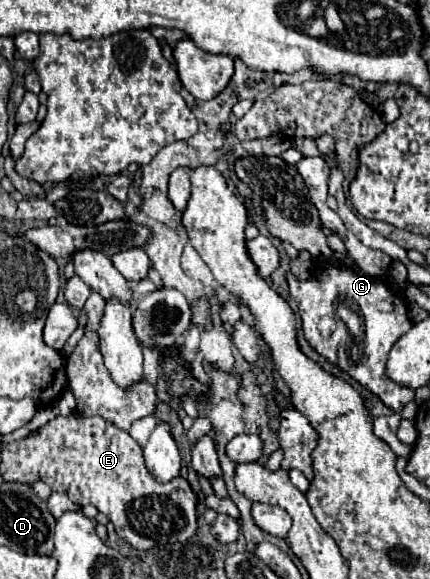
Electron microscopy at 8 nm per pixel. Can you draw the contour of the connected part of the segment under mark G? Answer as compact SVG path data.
M303 158L297 164L297 170L303 176L309 194L319 210L321 224L331 228L331 232L335 232L347 248L345 254L333 252L331 258L321 260L311 278L305 282L299 280L293 272L287 272L289 294L297 300L305 340L313 350L325 356L327 362L339 366L355 382L379 396L387 408L391 408L393 412L401 412L403 390L401 386L393 386L393 382L385 378L385 360L391 346L413 326L413 322L407 316L405 298L397 298L397 292L385 278L393 260L381 250L363 246L343 226L339 214L327 206L331 170L325 160Z

